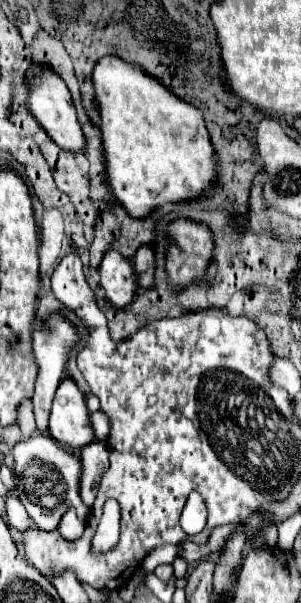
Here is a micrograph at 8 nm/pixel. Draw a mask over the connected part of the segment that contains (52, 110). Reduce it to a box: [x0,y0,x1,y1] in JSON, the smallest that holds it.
[24,63,84,153]

